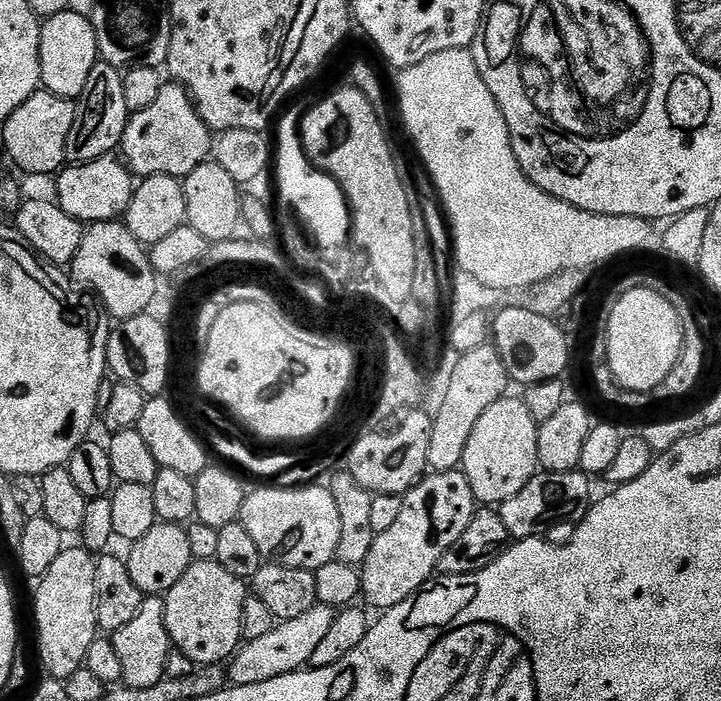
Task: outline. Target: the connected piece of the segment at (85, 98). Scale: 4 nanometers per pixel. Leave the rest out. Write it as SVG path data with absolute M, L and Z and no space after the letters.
M98 62L94 70L90 70L86 90L79 99L82 107L76 113L70 138L66 142L66 161L69 165L89 164L92 160L113 155L120 148L120 139L124 137L130 115L122 90L123 81L121 69L115 68L112 64Z

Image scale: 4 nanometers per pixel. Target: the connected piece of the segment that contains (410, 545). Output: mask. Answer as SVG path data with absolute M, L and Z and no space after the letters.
M460 470L425 475L420 483L404 493L403 498L397 520L387 530L376 533L374 546L370 546L370 554L366 554L360 574L363 599L368 599L379 610L406 602L406 598L437 575L438 558L442 558L466 526L470 526L470 518L474 518L478 507L470 482Z

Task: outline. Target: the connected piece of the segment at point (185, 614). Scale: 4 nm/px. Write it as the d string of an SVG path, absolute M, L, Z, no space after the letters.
M197 560L178 578L178 582L164 596L166 630L175 651L186 654L198 666L223 665L240 651L242 634L242 606L246 595L245 581L234 578L230 570L214 560Z

